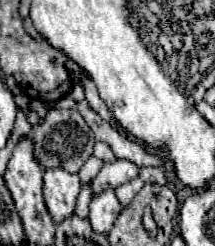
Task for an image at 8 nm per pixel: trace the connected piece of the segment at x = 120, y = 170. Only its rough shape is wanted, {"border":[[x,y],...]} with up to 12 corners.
{"border":[[130,160],[106,164],[90,182],[92,196],[118,188],[140,174]]}

